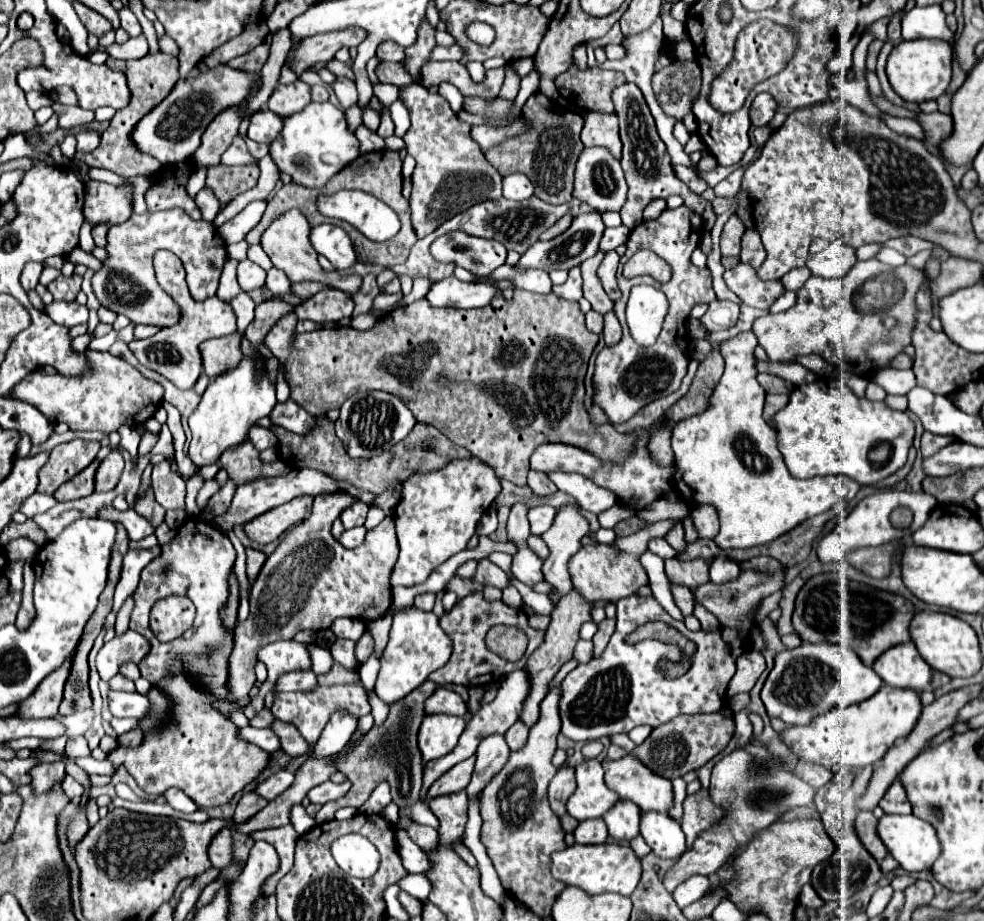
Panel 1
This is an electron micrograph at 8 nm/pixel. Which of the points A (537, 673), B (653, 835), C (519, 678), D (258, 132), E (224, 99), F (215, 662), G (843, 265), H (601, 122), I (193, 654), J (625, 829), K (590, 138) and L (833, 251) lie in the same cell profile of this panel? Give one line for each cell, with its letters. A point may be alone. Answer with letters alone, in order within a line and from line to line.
A
B
C
D
E
F I
G L
H K
J

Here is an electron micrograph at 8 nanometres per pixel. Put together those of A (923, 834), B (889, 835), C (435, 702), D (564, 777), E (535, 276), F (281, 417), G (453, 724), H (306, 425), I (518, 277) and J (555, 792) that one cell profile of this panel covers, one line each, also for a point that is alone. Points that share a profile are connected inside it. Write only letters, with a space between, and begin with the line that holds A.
A B
C
D J
E I
F H
G

